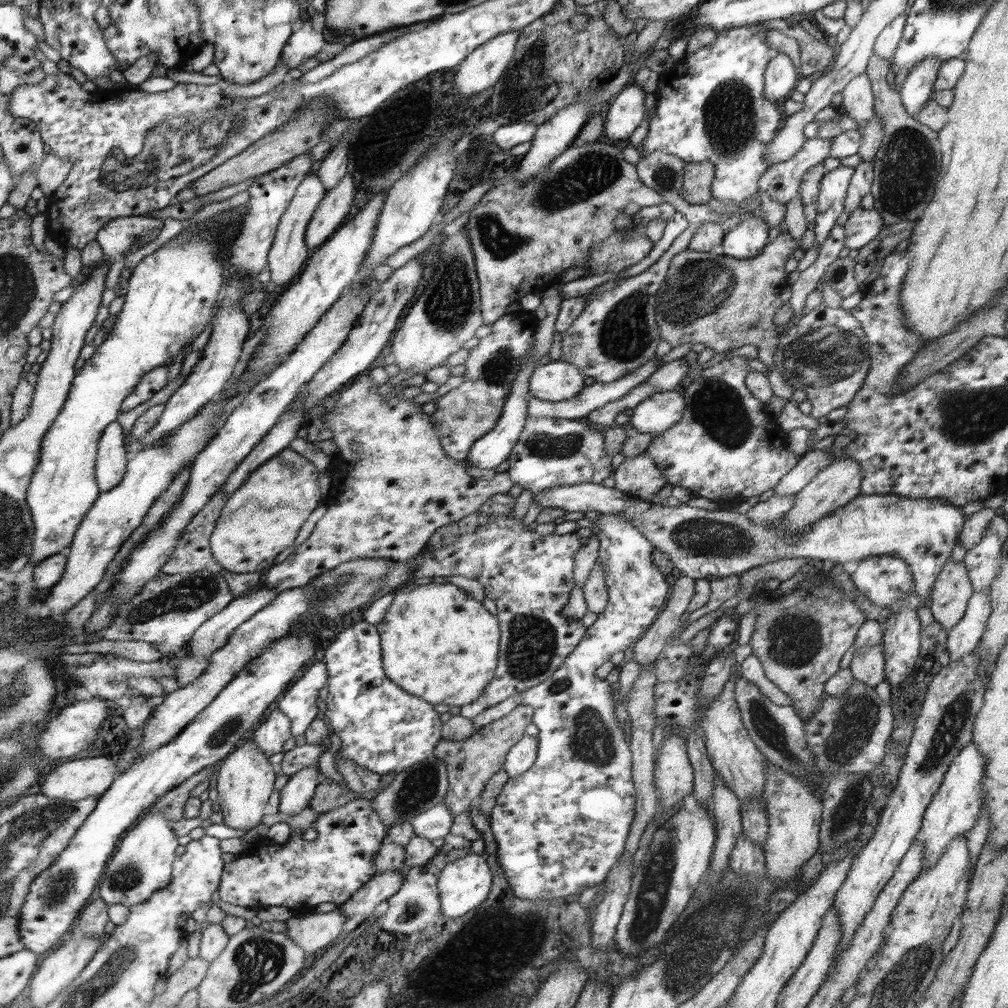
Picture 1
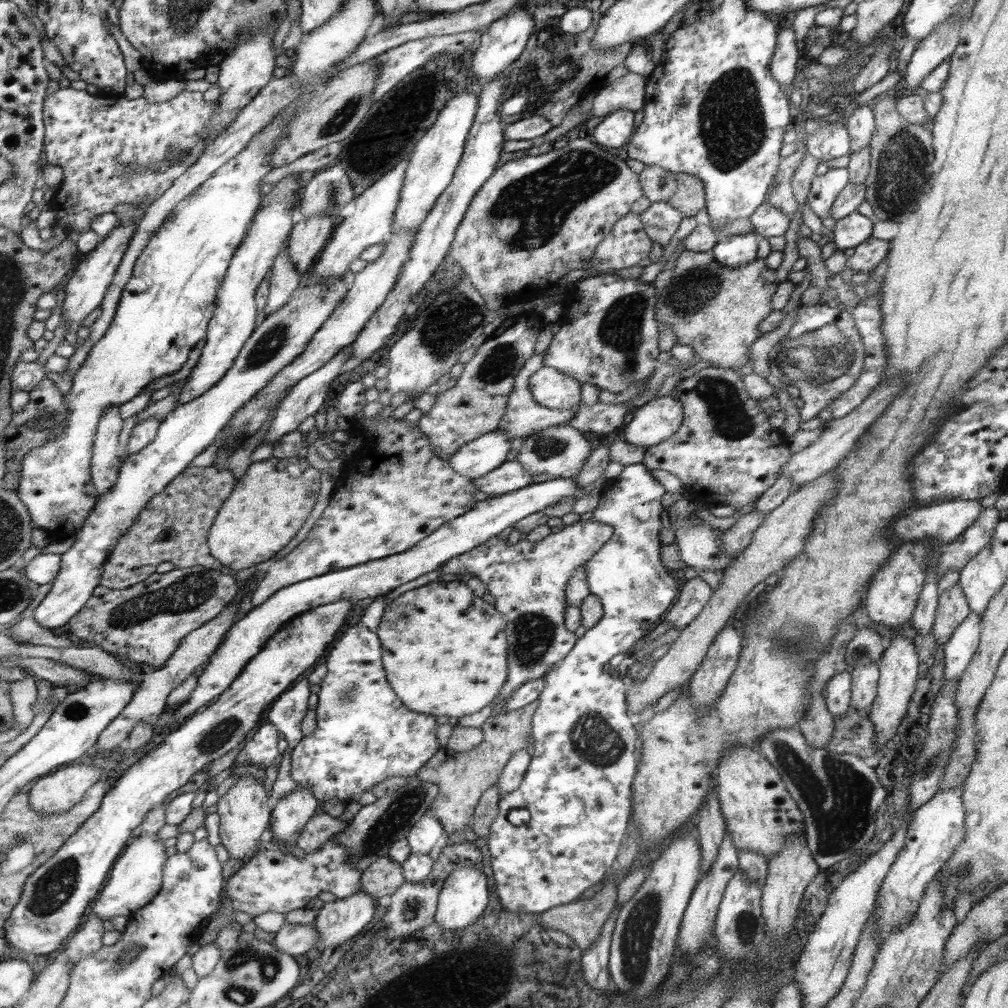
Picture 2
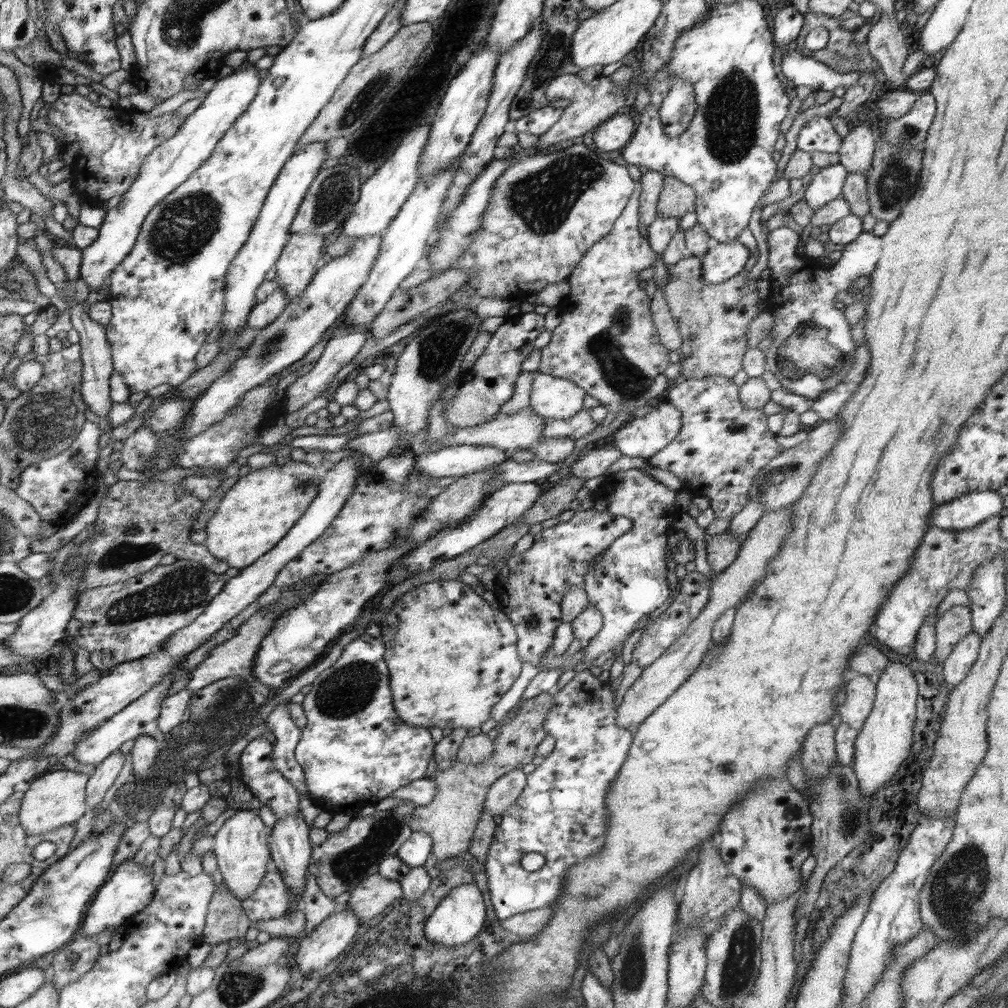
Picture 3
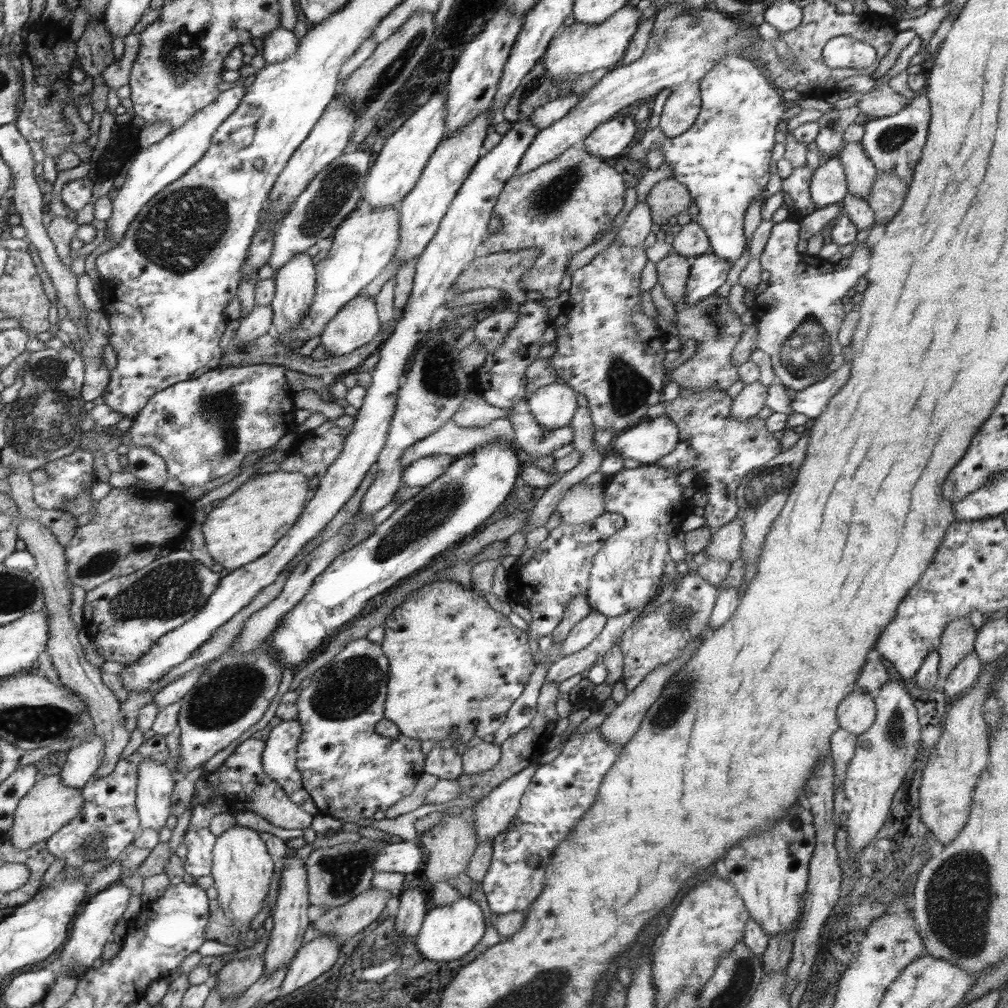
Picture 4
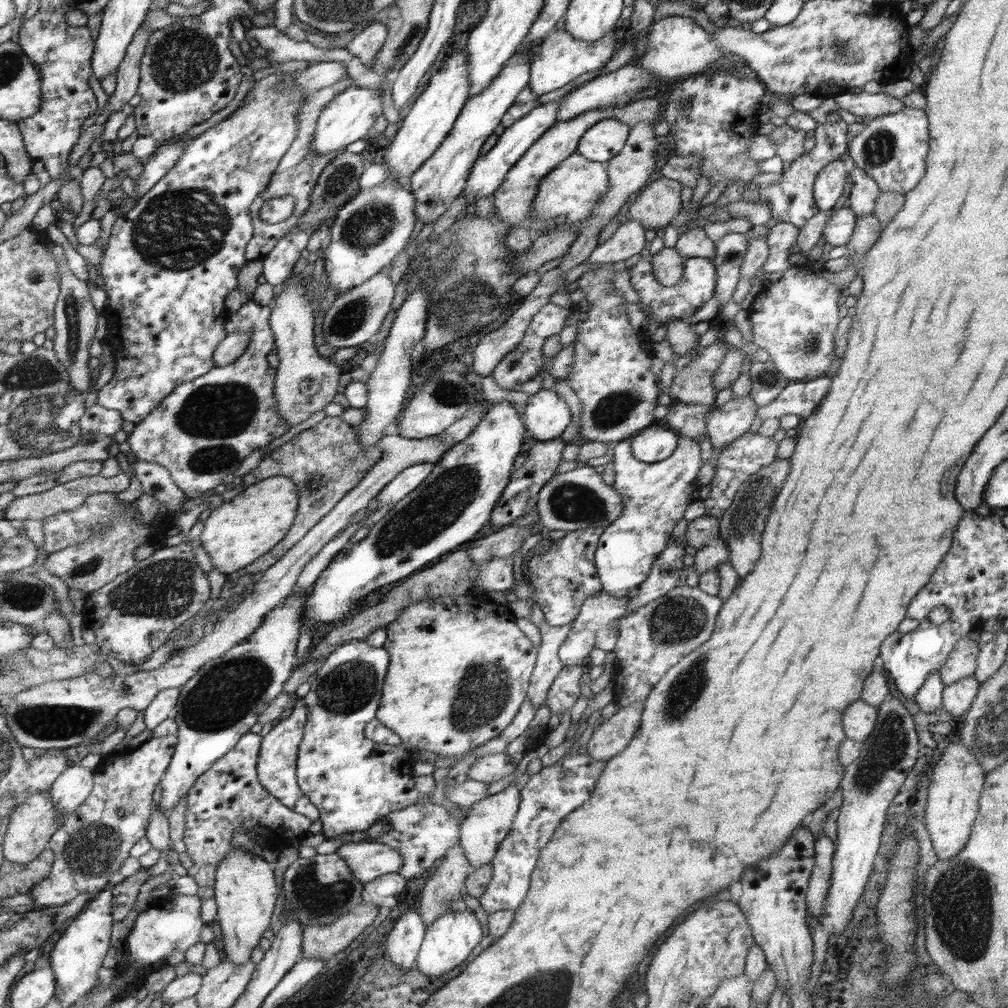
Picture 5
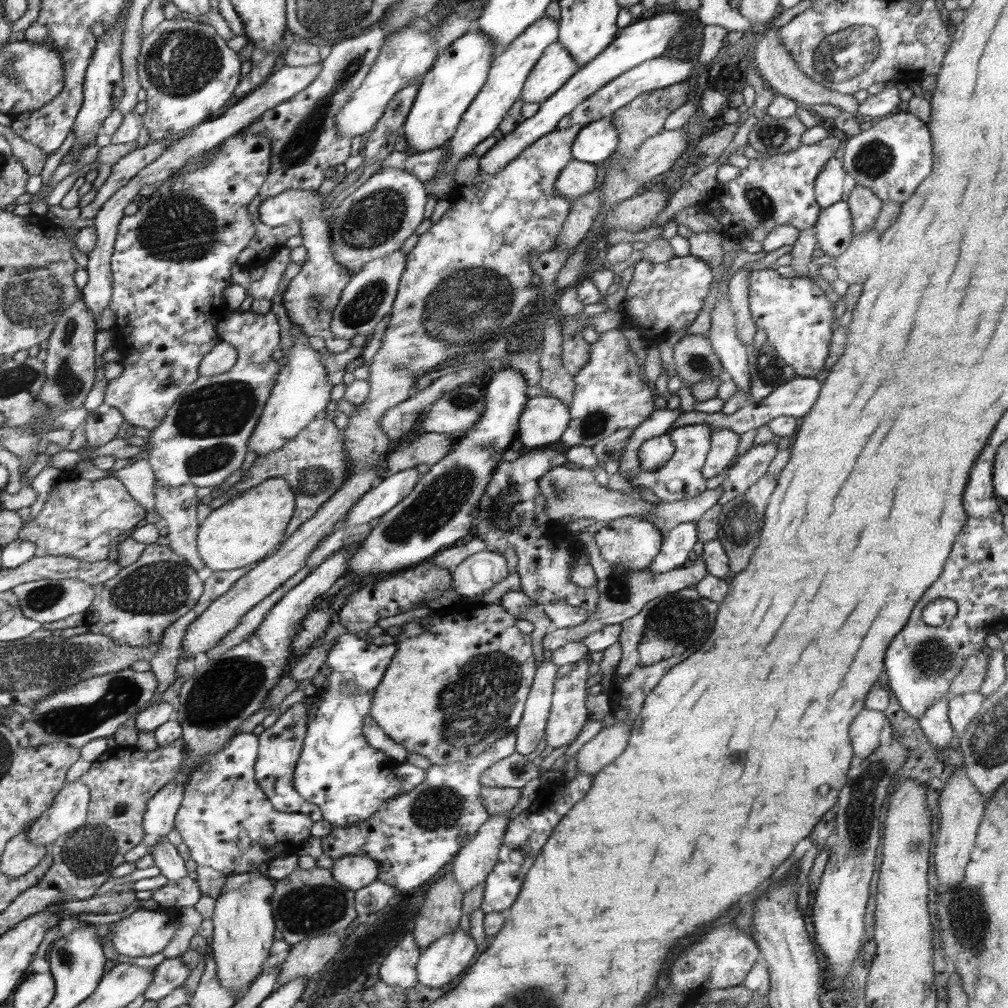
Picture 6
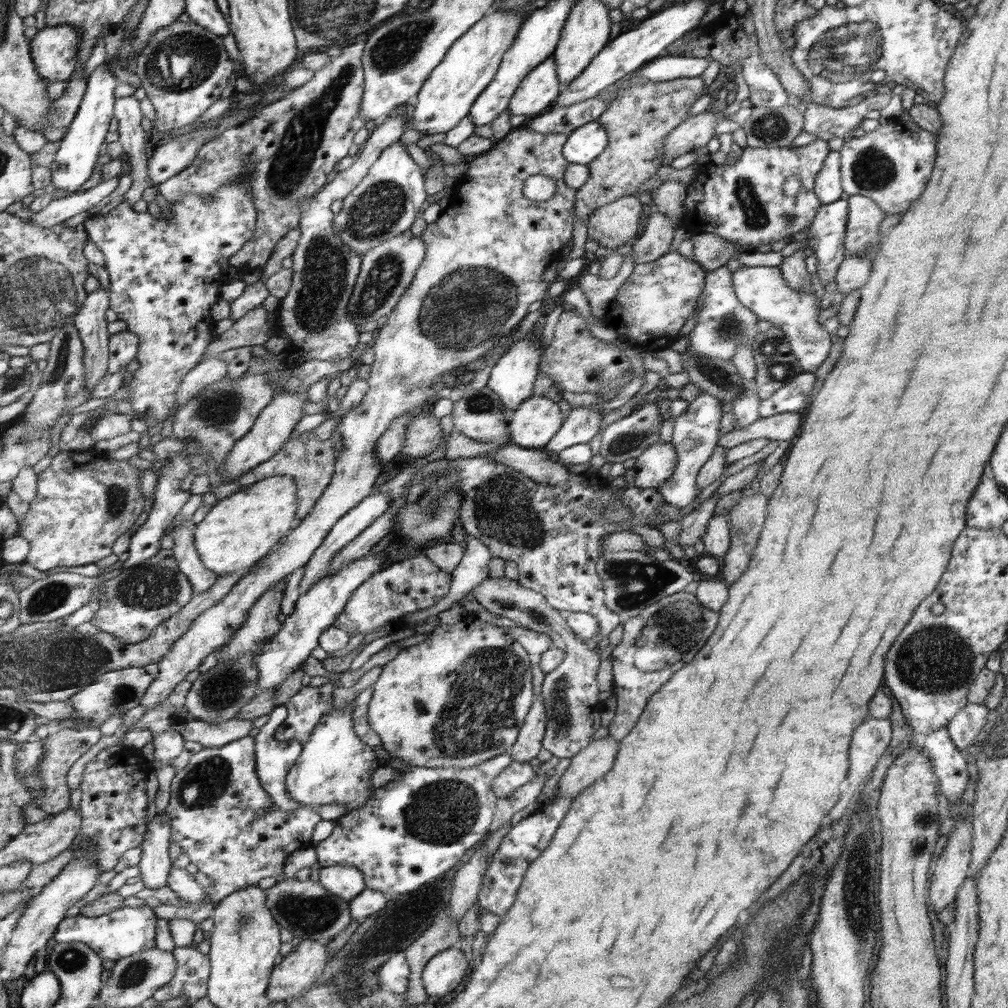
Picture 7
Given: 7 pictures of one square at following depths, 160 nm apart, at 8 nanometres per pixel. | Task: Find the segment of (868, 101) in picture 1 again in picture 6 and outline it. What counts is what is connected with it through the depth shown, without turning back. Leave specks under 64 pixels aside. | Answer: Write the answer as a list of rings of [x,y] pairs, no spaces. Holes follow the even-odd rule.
[[[856,186],[848,196],[849,211],[853,220],[853,236],[868,232],[874,228],[881,213],[883,201],[868,188]]]

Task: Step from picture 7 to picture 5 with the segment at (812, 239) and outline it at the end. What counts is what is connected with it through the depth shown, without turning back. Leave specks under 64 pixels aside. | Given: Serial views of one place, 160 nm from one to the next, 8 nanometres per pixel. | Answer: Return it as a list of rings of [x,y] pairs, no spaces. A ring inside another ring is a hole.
[[[849,206],[832,210],[823,230],[827,248],[847,246],[853,235],[856,221],[857,216]]]

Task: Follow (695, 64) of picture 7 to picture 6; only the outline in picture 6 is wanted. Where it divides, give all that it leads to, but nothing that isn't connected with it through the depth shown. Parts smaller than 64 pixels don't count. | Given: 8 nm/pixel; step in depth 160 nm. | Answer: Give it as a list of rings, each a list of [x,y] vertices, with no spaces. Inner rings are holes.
[[[662,56],[662,58],[654,58],[652,61],[644,62],[642,65],[636,67],[636,69],[622,74],[622,77],[615,78],[614,81],[609,82],[606,86],[591,94],[590,97],[587,97],[587,100],[581,102],[568,117],[564,117],[558,122],[557,128],[564,130],[575,124],[587,125],[601,118],[608,118],[615,110],[622,108],[622,106],[628,104],[628,102],[634,100],[637,96],[644,94],[644,92],[666,88],[667,86],[686,81],[692,72],[694,72],[692,62],[676,60],[676,58],[668,58],[668,56]]]

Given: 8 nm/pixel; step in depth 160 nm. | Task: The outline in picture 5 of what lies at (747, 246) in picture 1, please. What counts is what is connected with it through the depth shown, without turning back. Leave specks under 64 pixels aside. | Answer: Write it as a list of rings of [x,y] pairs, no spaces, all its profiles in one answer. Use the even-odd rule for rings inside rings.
[[[642,258],[630,270],[631,285],[640,296],[642,312],[658,322],[666,324],[667,320],[682,318],[689,320],[703,304],[714,296],[714,284],[717,284],[717,268],[709,258],[685,258],[681,280],[675,285],[660,284],[652,273],[652,264],[648,258]]]

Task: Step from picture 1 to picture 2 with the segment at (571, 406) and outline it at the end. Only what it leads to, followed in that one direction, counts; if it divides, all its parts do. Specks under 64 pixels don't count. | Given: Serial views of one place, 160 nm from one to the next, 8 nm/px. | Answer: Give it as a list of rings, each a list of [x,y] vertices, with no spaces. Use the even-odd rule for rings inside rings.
[[[544,352],[534,353],[522,365],[520,372],[515,376],[512,392],[510,392],[510,395],[506,398],[508,400],[507,410],[497,430],[506,431],[506,433],[512,437],[513,441],[518,438],[522,439],[524,437],[528,437],[550,426],[564,425],[568,420],[572,420],[572,418],[574,418],[574,414],[576,414],[576,410],[578,410],[578,407],[572,407],[570,410],[548,409],[535,402],[531,395],[529,380],[532,372],[540,370],[540,368],[543,367],[543,354]]]

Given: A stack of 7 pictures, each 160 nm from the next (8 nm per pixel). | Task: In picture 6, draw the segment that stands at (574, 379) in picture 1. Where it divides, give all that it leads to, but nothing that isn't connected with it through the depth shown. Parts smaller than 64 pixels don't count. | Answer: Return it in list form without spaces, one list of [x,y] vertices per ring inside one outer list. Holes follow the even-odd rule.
[[[552,396],[530,398],[521,415],[520,442],[528,448],[547,448],[561,440],[572,416],[568,404]]]

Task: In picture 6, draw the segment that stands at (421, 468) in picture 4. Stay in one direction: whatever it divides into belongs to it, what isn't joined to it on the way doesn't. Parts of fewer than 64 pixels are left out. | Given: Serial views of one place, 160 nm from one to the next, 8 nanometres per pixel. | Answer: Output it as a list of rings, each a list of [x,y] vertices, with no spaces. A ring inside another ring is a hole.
[[[412,468],[400,473],[389,474],[376,483],[361,500],[349,510],[343,528],[368,524],[382,517],[401,503],[418,484],[418,471]]]

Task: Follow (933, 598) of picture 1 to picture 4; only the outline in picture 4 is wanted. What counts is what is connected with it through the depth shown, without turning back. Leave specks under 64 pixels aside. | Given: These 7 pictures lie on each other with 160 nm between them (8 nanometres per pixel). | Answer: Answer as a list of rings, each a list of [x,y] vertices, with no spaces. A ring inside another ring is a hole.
[[[966,616],[945,626],[937,650],[941,680],[946,679],[963,658],[973,653],[976,635],[976,628]]]

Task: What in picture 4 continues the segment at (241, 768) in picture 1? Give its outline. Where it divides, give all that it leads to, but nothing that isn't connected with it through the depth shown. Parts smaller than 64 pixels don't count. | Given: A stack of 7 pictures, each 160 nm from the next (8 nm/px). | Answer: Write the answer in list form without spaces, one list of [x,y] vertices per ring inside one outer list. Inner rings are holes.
[[[237,824],[218,835],[217,845],[214,846],[211,878],[214,880],[214,889],[218,891],[217,900],[232,918],[234,927],[241,931],[250,930],[250,923],[261,914],[274,874],[272,856],[268,854],[258,833],[252,826]]]

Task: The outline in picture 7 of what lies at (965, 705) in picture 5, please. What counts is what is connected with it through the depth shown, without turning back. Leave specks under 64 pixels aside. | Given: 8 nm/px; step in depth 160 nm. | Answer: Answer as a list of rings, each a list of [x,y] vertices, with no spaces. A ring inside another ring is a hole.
[[[969,702],[946,727],[950,740],[958,750],[968,752],[968,748],[975,744],[977,736],[986,726],[989,708],[982,704]]]

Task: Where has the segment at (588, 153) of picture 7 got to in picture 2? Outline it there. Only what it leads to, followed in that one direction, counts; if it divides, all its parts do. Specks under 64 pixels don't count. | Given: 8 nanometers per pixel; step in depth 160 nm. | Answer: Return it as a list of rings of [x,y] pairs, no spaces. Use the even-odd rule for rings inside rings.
[[[625,107],[608,113],[608,116],[595,121],[587,133],[600,146],[606,146],[611,151],[620,150],[622,144],[632,140],[634,134],[635,111]]]

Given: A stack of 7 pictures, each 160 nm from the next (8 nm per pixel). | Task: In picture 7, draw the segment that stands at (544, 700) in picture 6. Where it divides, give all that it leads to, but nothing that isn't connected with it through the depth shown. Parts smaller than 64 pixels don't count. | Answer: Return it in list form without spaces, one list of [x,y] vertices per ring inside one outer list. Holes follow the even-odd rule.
[[[541,695],[534,699],[525,716],[523,725],[517,730],[518,737],[508,751],[516,762],[535,762],[542,750],[542,738],[546,730],[546,709]]]

